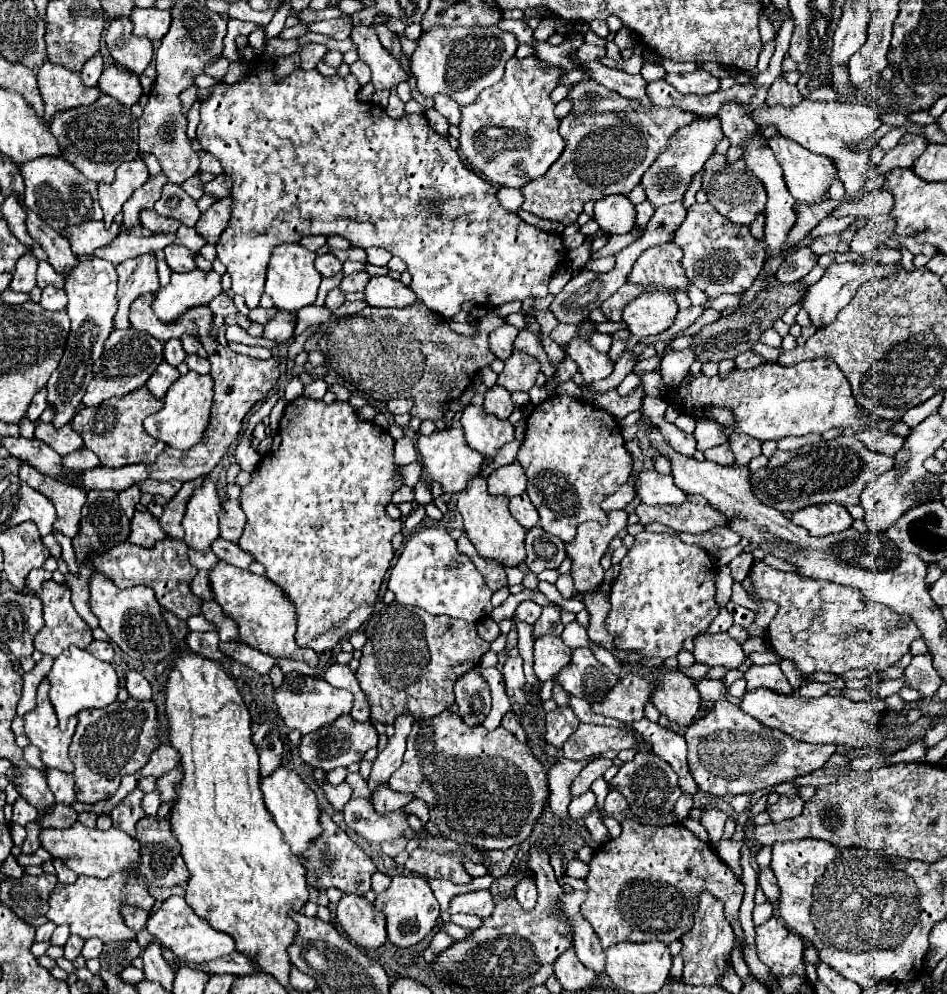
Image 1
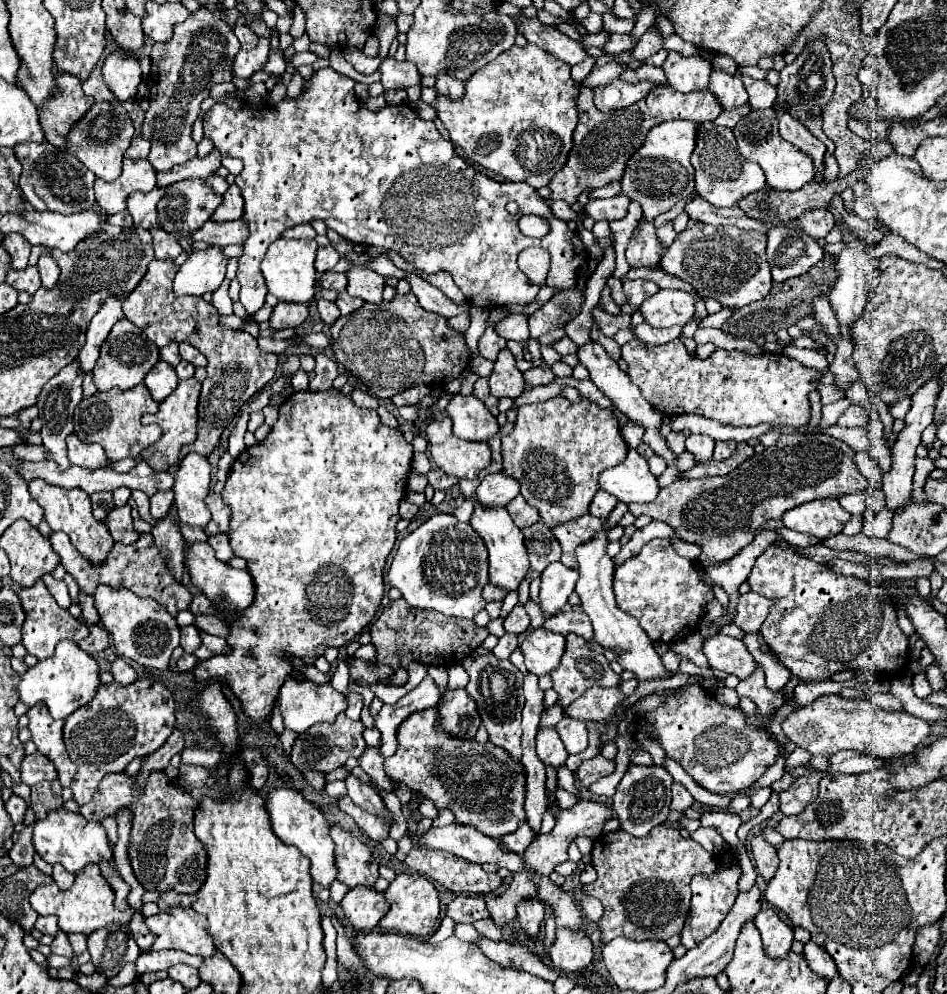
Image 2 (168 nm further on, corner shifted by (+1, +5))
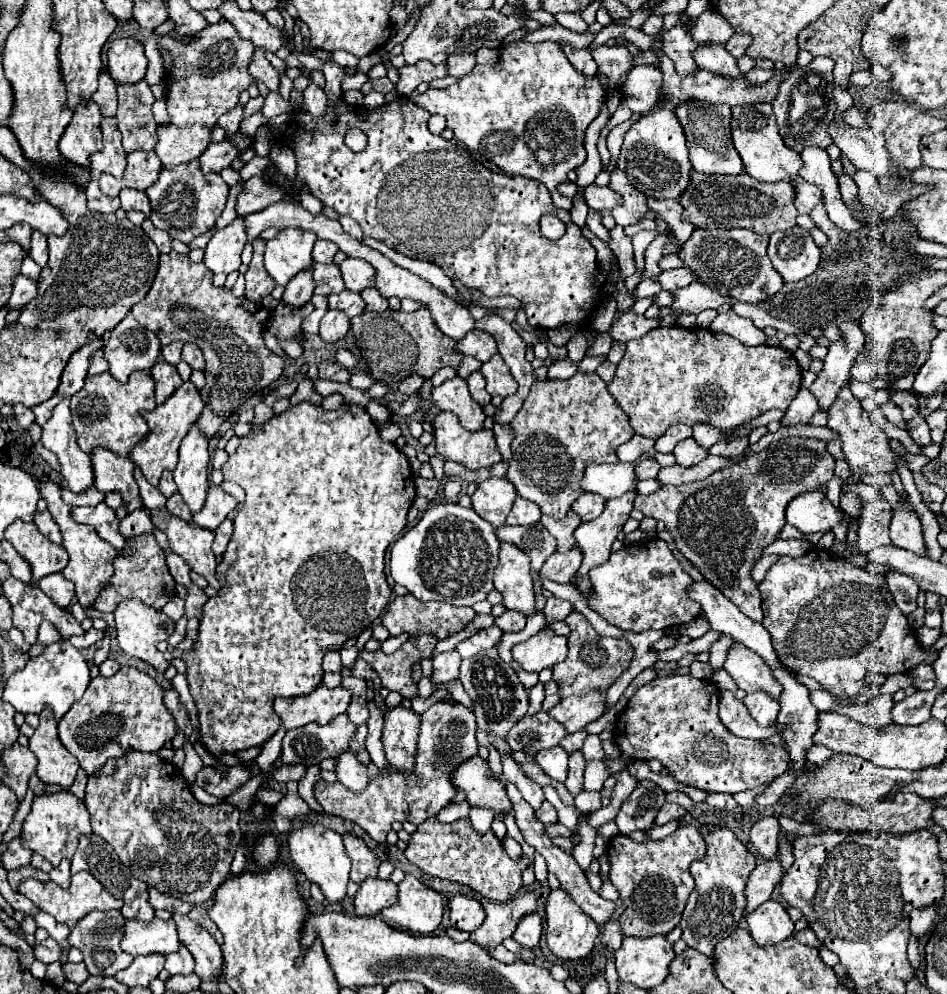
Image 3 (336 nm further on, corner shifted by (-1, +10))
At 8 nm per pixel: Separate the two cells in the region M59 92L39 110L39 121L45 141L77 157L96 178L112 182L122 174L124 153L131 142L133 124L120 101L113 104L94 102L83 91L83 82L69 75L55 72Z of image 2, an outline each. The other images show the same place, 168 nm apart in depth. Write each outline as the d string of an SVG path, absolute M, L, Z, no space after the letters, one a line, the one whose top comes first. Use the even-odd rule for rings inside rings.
M55 72L59 92L39 110L39 121L45 141L58 148L66 148L71 129L79 123L94 101L83 91L83 82L69 75Z
M115 100L113 104L95 102L86 116L71 129L65 151L77 157L96 178L112 182L122 174L124 153L130 145L133 133L131 119L127 117L127 111L122 108L120 101Z

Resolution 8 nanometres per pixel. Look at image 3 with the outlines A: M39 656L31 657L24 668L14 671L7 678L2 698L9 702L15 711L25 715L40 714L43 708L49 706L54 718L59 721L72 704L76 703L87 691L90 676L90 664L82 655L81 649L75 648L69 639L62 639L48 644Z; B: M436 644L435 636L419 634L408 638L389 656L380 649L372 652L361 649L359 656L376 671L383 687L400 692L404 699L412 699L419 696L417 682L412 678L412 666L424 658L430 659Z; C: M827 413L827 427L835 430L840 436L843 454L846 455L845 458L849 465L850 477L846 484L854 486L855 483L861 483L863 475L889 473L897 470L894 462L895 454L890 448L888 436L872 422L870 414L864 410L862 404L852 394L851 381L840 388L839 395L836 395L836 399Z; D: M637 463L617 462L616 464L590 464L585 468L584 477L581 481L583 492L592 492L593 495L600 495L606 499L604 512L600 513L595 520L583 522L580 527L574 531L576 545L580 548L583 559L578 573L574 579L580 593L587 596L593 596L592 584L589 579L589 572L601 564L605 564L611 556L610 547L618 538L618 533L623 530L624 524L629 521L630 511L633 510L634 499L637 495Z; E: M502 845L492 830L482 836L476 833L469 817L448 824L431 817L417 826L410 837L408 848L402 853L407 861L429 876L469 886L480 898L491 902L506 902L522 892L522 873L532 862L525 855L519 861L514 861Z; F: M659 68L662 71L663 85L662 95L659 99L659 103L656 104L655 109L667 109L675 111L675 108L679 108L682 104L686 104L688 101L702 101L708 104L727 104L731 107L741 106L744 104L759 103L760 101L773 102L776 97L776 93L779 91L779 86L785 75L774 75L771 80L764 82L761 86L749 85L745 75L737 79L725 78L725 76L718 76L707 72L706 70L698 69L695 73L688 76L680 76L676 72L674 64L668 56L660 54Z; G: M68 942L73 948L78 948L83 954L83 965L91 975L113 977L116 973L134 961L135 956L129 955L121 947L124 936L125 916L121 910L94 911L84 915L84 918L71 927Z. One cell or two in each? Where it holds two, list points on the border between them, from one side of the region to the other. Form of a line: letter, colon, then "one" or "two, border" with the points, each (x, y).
A: one
B: one
C: one
D: two, border (636, 491), (626, 491), (618, 497), (606, 500)
E: one
F: one
G: one

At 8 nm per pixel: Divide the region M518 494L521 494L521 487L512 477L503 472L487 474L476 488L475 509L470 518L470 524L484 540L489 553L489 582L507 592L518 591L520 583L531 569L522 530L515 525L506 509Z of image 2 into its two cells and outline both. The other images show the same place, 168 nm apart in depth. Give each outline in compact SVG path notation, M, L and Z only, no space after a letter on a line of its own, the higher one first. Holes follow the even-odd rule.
M503 472L490 473L480 481L474 500L483 508L506 508L518 494L521 494L518 481Z
M475 502L475 509L470 524L482 537L489 553L489 582L495 587L507 592L518 591L518 587L527 576L530 567L528 552L526 552L523 533L515 525L506 508L483 508Z

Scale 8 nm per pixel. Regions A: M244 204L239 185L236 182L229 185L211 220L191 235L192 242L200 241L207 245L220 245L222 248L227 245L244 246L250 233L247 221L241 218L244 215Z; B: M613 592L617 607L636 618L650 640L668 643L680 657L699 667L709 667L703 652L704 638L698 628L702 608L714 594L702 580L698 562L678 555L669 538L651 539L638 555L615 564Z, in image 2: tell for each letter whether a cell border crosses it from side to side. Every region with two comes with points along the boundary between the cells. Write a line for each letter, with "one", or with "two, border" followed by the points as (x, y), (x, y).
A: two, border (241, 218), (224, 221), (211, 220)
B: two, border (697, 629), (683, 638), (670, 645)

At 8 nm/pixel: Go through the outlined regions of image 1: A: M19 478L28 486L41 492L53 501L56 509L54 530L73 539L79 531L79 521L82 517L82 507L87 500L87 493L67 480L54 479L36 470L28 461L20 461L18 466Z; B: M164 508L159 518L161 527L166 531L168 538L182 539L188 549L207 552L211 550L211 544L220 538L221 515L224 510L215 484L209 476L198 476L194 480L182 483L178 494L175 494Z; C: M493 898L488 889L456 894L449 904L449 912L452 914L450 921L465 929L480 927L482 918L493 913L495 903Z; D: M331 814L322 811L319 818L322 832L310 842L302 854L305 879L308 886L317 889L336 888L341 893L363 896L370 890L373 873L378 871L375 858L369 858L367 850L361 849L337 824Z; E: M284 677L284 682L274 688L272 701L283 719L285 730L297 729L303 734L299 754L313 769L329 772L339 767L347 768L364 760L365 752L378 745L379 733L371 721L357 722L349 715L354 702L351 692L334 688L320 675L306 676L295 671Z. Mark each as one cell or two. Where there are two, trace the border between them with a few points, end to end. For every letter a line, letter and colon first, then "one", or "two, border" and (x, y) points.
A: one
B: two, border (205, 477), (202, 485), (188, 499), (181, 521), (183, 528), (182, 539)
C: two, border (452, 915), (464, 912), (474, 914), (481, 919)
D: one
E: two, border (348, 714), (342, 713), (331, 723), (322, 725), (303, 735)

